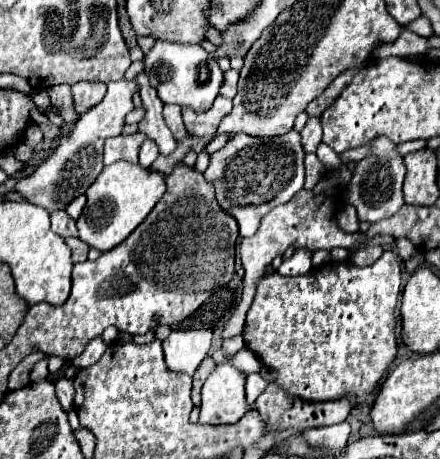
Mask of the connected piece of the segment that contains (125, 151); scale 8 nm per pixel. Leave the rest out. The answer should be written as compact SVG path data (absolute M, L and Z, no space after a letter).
M135 132L131 136L117 136L117 138L105 140L105 164L109 166L117 160L127 160L127 162L137 164L141 140L145 140L145 138L147 138L145 134Z

